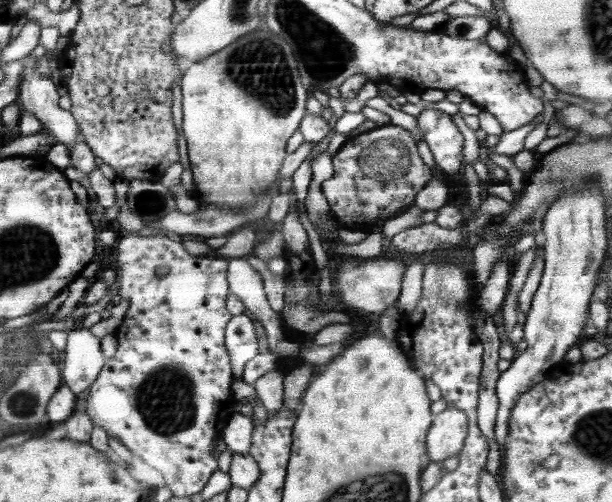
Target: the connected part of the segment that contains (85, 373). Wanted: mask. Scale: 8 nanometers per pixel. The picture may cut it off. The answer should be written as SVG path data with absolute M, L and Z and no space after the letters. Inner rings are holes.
M74 328L69 333L63 379L80 396L86 395L100 379L109 362L102 348L102 339L91 329Z

